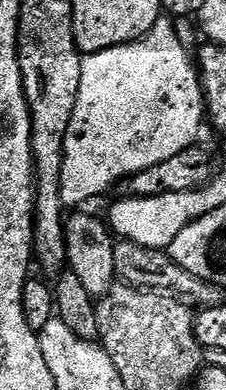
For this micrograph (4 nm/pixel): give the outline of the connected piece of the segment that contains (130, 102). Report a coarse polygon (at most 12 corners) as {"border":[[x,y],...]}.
{"border":[[170,18],[83,55],[64,208],[196,146],[196,60]]}

